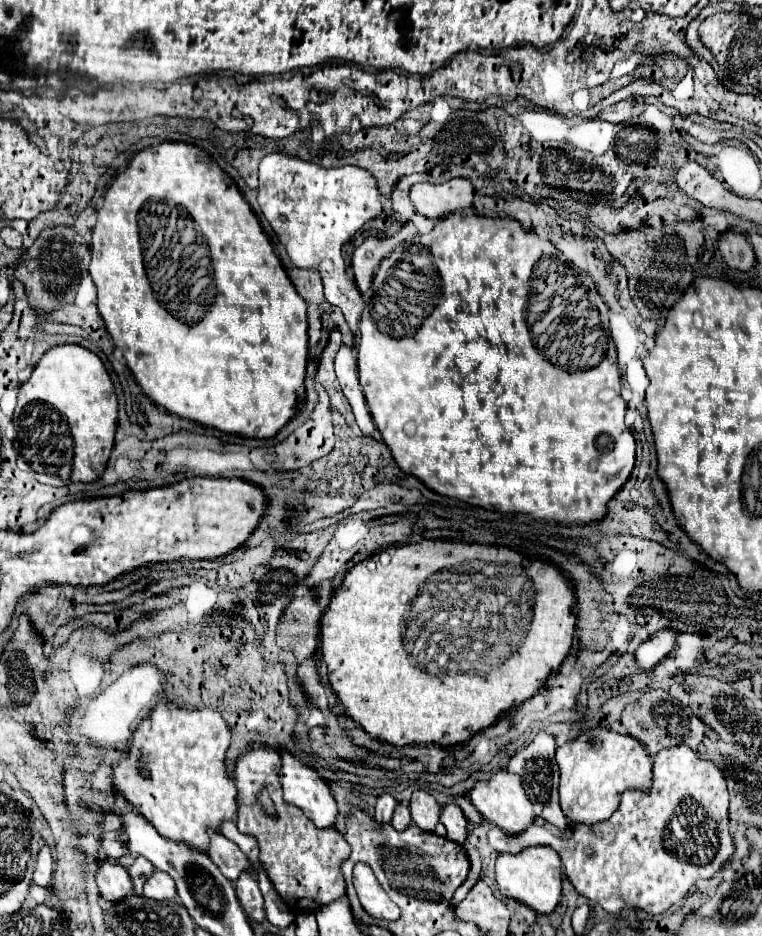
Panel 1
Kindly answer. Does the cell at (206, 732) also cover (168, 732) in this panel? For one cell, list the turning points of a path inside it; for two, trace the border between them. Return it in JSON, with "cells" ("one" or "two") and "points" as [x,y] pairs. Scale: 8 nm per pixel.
{"cells":"one","points":[[177,737]]}

